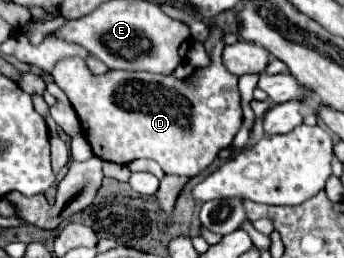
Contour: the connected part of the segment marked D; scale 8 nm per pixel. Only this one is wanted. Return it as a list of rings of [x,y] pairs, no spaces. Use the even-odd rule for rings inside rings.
[[[213,27],[211,37],[205,41],[211,65],[205,69],[197,69],[195,75],[183,81],[175,79],[173,75],[163,77],[153,73],[129,73],[129,71],[107,71],[105,75],[93,75],[87,69],[85,59],[81,57],[65,57],[63,61],[57,61],[55,67],[49,71],[49,75],[59,85],[59,89],[69,97],[73,109],[81,119],[83,133],[99,159],[117,165],[127,165],[135,159],[153,159],[161,165],[165,173],[195,177],[215,161],[221,149],[227,149],[231,145],[243,123],[237,77],[231,75],[221,63],[221,51],[225,47],[221,37],[223,33],[217,27]]]

